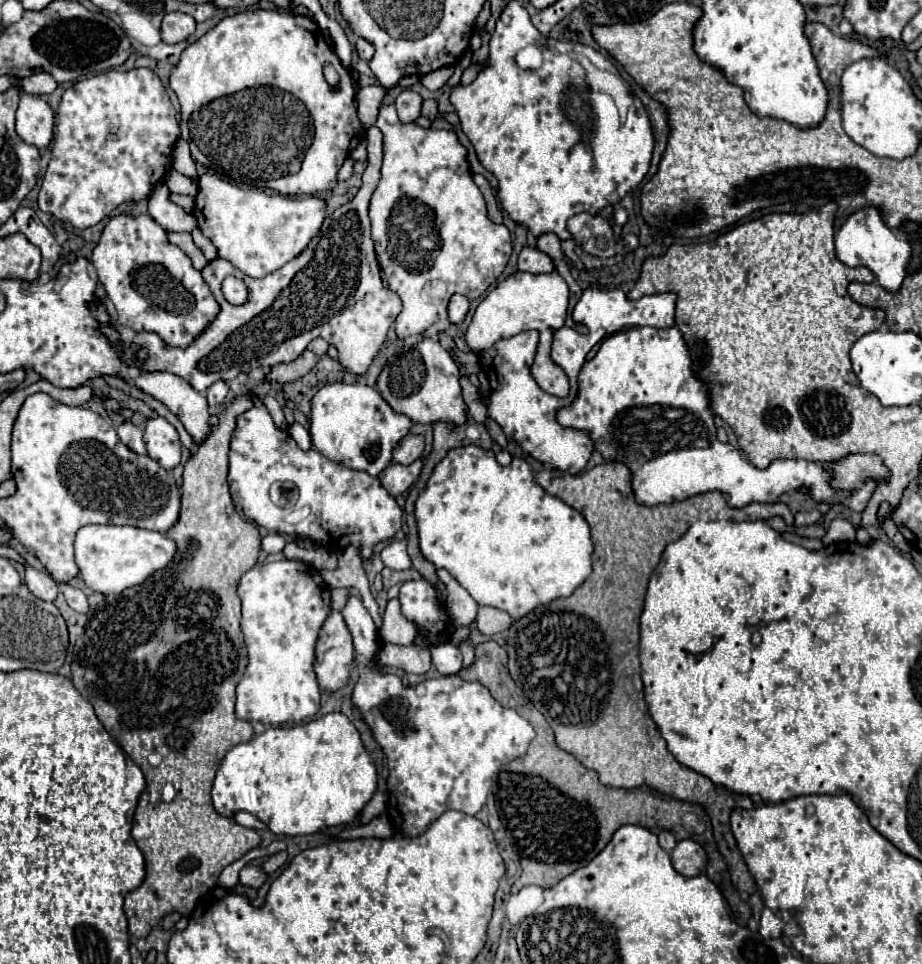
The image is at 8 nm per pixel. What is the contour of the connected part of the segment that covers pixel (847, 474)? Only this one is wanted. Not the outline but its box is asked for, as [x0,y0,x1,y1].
[831,455,890,491]

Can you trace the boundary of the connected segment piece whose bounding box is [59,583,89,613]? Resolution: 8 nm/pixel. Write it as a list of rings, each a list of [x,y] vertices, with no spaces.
[[[61,583],[59,585],[59,591],[65,595],[65,601],[71,609],[79,611],[79,613],[87,613],[89,611],[89,603],[87,603],[87,597],[79,591],[79,589],[73,589],[71,585],[67,583]]]

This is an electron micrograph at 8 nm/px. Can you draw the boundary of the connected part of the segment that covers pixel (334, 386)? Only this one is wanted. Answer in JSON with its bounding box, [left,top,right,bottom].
[311,383,411,477]

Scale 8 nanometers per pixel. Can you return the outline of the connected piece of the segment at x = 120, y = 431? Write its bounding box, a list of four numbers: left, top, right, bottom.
[117,421,145,453]

